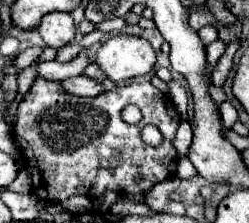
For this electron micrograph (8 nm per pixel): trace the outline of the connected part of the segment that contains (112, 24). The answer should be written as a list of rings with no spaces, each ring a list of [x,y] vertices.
[[[113,17],[113,19],[107,19],[107,21],[103,21],[103,23],[97,25],[97,29],[101,29],[101,31],[111,31],[111,33],[121,31],[123,27],[127,27],[127,21],[125,21],[123,17]]]

